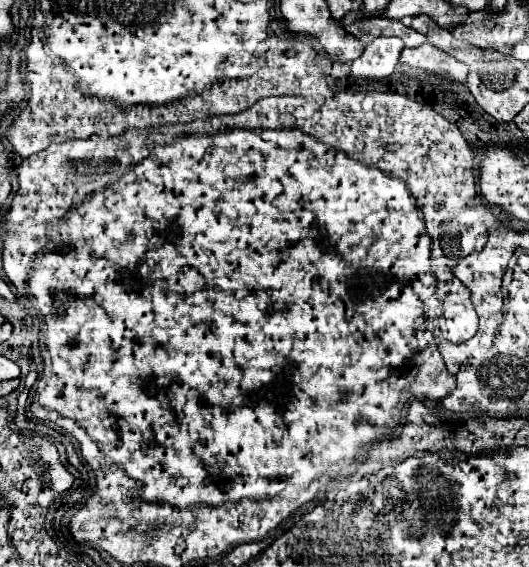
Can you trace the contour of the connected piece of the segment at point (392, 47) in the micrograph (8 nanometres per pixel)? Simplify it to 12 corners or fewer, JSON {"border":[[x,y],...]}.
{"border":[[374,39],[352,63],[354,83],[388,81],[404,41]]}

